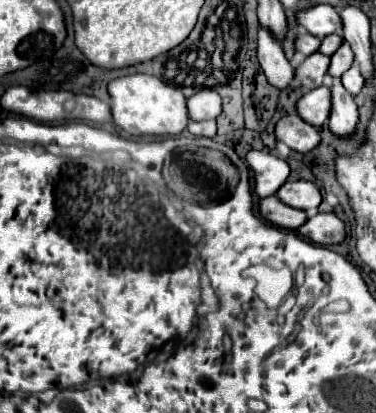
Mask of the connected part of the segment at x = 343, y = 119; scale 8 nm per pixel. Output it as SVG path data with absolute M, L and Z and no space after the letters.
M329 79L329 85L333 89L333 115L329 117L329 129L335 137L349 139L357 131L359 123L357 103L349 95L349 91L343 89L339 79Z

